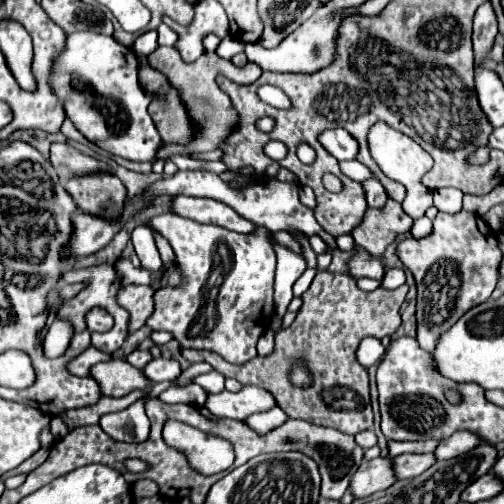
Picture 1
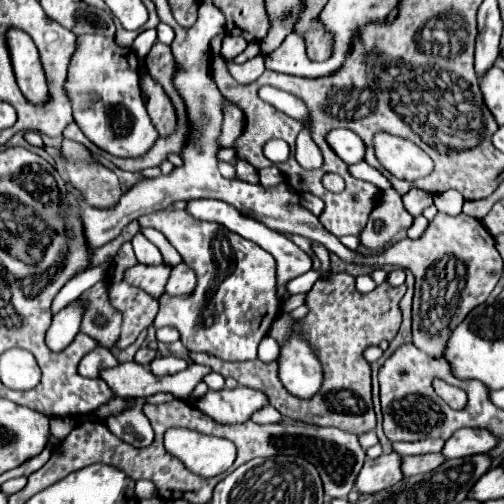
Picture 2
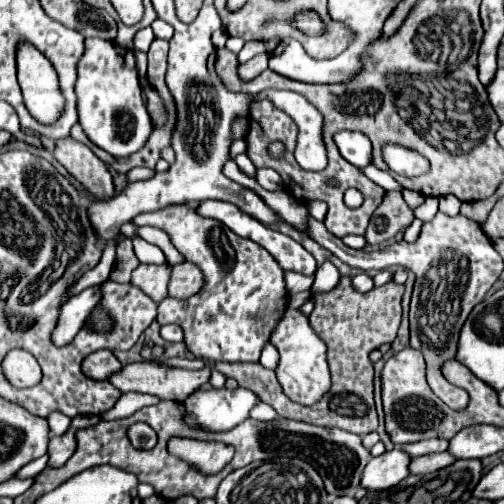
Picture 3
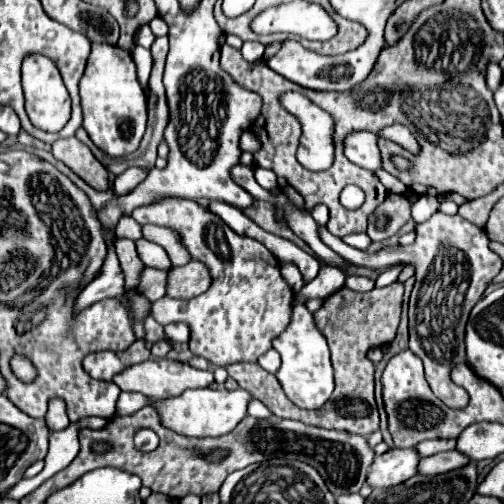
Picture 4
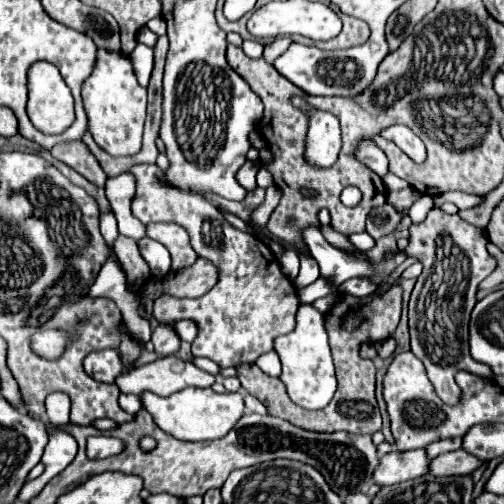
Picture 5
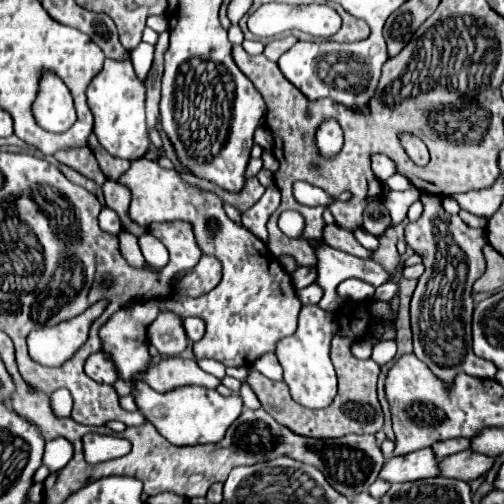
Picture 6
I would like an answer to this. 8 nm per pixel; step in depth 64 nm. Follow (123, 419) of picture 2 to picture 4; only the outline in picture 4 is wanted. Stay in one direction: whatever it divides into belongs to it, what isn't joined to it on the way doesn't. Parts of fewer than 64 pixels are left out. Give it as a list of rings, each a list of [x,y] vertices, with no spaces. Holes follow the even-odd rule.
[[[140,430],[134,436],[134,442],[136,442],[136,448],[142,452],[152,452],[158,448],[158,436],[152,430]]]

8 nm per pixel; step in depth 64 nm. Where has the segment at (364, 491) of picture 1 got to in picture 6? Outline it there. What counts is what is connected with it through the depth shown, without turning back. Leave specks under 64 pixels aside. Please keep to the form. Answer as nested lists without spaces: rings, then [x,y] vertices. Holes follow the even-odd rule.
[[[422,448],[408,456],[396,456],[386,462],[380,472],[380,478],[386,482],[410,482],[434,476],[440,476],[440,468],[432,448]]]

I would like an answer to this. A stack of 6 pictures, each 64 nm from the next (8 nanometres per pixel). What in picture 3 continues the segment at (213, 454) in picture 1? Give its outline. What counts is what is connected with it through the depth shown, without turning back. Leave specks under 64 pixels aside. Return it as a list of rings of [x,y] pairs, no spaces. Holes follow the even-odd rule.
[[[170,440],[168,450],[182,460],[188,460],[192,466],[200,468],[202,472],[220,472],[232,456],[234,448],[220,444],[220,442],[198,442],[198,440]]]

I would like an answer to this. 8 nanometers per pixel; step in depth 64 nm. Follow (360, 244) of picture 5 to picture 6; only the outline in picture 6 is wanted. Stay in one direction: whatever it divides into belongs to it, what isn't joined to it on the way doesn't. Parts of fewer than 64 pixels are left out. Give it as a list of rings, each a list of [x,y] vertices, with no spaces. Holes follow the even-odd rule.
[[[356,230],[354,236],[356,236],[356,240],[358,240],[364,248],[368,248],[368,250],[376,250],[378,244],[380,244],[380,242],[378,242],[378,236],[368,234],[368,232],[358,232],[358,230]]]

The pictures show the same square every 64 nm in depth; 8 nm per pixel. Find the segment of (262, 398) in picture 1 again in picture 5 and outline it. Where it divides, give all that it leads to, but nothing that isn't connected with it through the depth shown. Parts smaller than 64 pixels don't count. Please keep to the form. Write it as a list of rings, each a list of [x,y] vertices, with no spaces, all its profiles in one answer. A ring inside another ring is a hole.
[[[184,388],[166,398],[152,392],[142,392],[140,400],[142,400],[142,408],[146,408],[152,414],[158,428],[162,428],[172,438],[186,440],[186,442],[222,438],[244,414],[244,398],[240,392],[218,394],[212,388]]]

